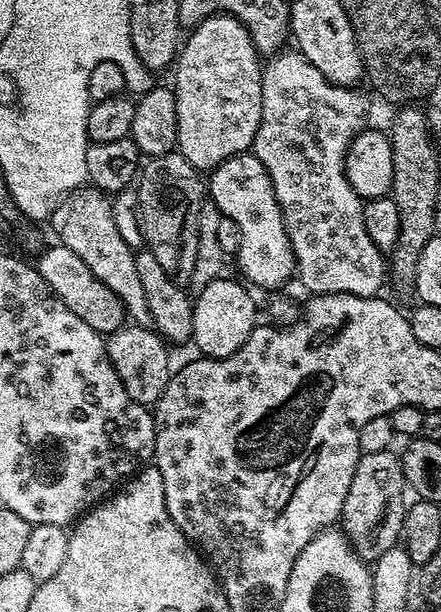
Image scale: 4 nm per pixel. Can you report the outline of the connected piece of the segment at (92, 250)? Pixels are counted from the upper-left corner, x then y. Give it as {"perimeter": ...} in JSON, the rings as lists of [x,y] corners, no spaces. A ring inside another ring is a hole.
{"perimeter":[[[82,188],[69,194],[58,206],[61,207],[58,210],[56,207],[51,214],[51,227],[57,233],[56,241],[71,248],[71,252],[75,252],[75,256],[79,256],[83,264],[91,268],[93,276],[107,284],[107,288],[111,288],[115,296],[119,296],[125,306],[126,315],[136,325],[149,326],[147,295],[143,293],[141,277],[135,268],[135,252],[123,242],[115,226],[110,195],[96,188]]]}

